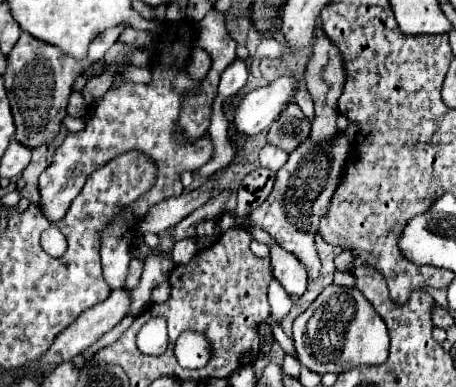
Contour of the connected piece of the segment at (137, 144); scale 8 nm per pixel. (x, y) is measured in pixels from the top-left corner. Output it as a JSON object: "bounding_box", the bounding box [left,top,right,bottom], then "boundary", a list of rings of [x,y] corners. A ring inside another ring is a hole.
{"bounding_box":[40,24,212,288],"boundary":[[[172,24],[168,26],[168,32],[162,36],[162,40],[180,40],[180,42],[160,42],[160,46],[182,52],[180,56],[156,56],[156,62],[152,64],[152,84],[124,84],[120,88],[112,88],[106,92],[104,98],[100,98],[86,122],[86,128],[76,134],[68,134],[64,142],[56,148],[54,162],[42,172],[40,176],[40,210],[50,222],[58,222],[68,212],[72,200],[82,192],[86,178],[96,170],[102,168],[112,158],[138,150],[154,160],[156,164],[156,182],[154,186],[140,196],[134,204],[128,206],[128,216],[118,216],[110,236],[100,238],[100,256],[102,256],[102,270],[104,280],[110,288],[122,288],[128,266],[132,260],[130,248],[134,242],[134,234],[138,228],[140,218],[148,212],[148,208],[160,200],[180,196],[182,194],[182,182],[180,172],[184,170],[198,170],[212,158],[212,140],[200,138],[194,144],[184,144],[180,132],[176,132],[176,120],[180,114],[182,98],[186,88],[194,88],[200,82],[190,80],[184,66],[192,48],[192,28],[186,24]]]}

